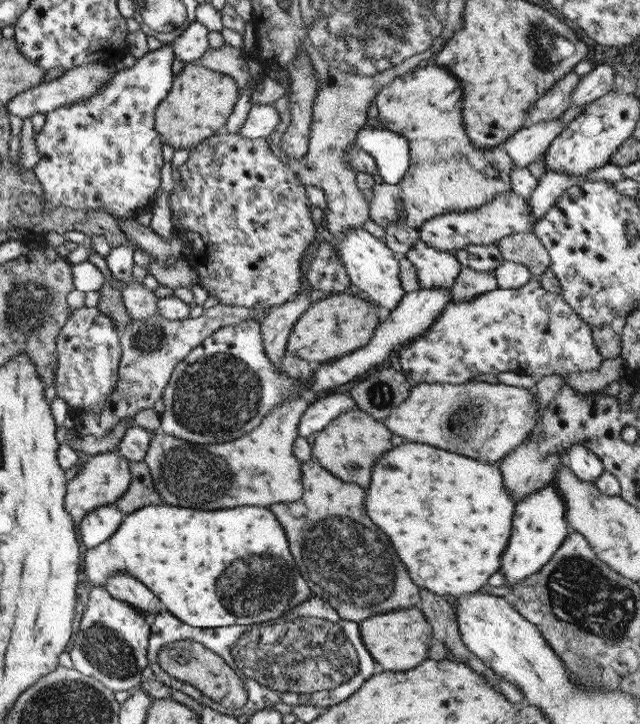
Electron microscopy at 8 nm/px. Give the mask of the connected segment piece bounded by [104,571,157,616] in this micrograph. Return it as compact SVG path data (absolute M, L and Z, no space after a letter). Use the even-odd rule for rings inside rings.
M119 571L119 573L113 573L107 581L105 581L105 590L115 599L123 599L123 601L129 603L129 605L135 607L137 611L148 614L157 614L155 604L157 604L157 598L147 590L143 588L143 584L139 584L139 580L135 580L131 574L125 571Z

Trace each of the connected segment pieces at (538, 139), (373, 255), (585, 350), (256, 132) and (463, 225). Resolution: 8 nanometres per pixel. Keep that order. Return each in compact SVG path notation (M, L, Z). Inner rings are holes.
M558 118L545 120L539 124L517 129L513 135L505 139L500 147L517 166L527 166L544 154L549 143L563 131L563 124Z
M350 228L342 232L341 239L334 248L338 252L352 290L375 303L377 308L383 306L391 310L397 307L401 295L405 292L399 282L398 260L393 257L391 250L383 241L379 241L363 228Z
M537 278L514 289L497 287L465 302L451 300L427 331L403 344L396 353L399 368L412 384L458 385L475 381L477 374L505 371L535 378L579 373L595 369L603 359L593 345L591 327L565 303L561 294L543 289Z
M272 103L251 105L245 122L236 134L243 138L264 138L275 129L277 123L279 114L275 112Z
M515 191L500 192L490 202L467 212L446 213L435 216L418 230L418 238L436 250L452 253L455 250L466 248L467 245L495 245L504 236L511 234L532 232L536 219L532 209L523 198L516 195Z

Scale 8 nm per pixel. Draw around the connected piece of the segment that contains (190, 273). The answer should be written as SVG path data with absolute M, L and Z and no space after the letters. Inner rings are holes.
M150 259L147 262L148 270L146 272L151 274L159 285L167 288L175 289L187 287L191 284L197 284L197 271L190 267L185 261L178 260L169 267L164 267L157 264L155 259Z

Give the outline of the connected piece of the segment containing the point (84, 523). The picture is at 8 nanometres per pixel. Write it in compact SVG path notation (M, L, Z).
M113 504L103 505L89 511L78 524L79 538L83 546L95 548L107 540L117 530L123 516Z

